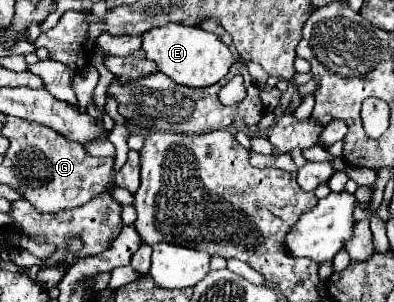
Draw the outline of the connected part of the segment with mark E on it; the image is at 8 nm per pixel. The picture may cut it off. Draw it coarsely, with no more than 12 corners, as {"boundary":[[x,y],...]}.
{"boundary":[[166,24],[142,34],[168,78],[206,88],[234,58],[216,34]]}

